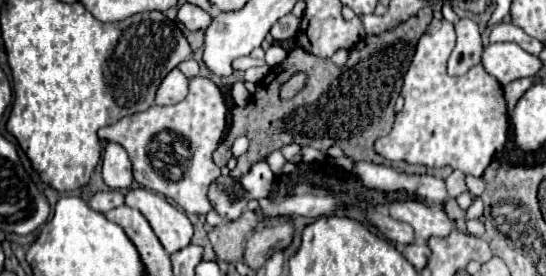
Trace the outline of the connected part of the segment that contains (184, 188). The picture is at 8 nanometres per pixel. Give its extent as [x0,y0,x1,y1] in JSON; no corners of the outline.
[98,78,228,214]

